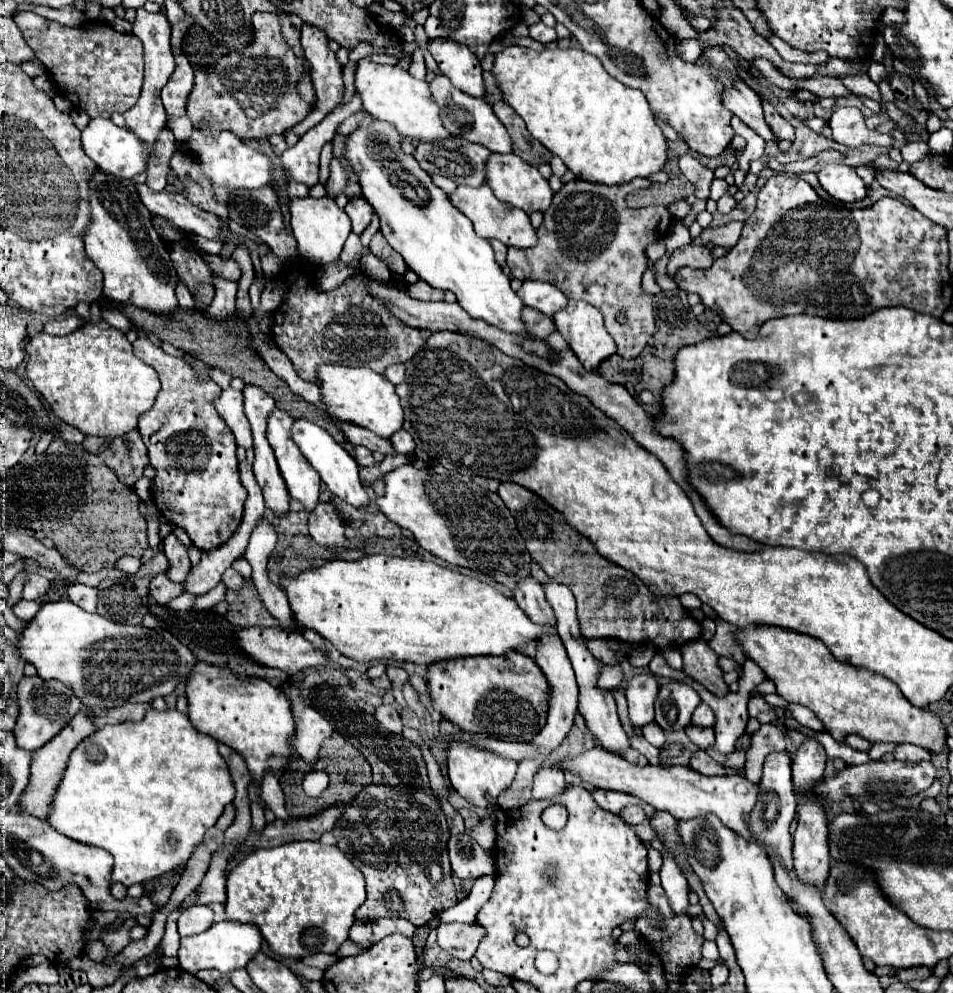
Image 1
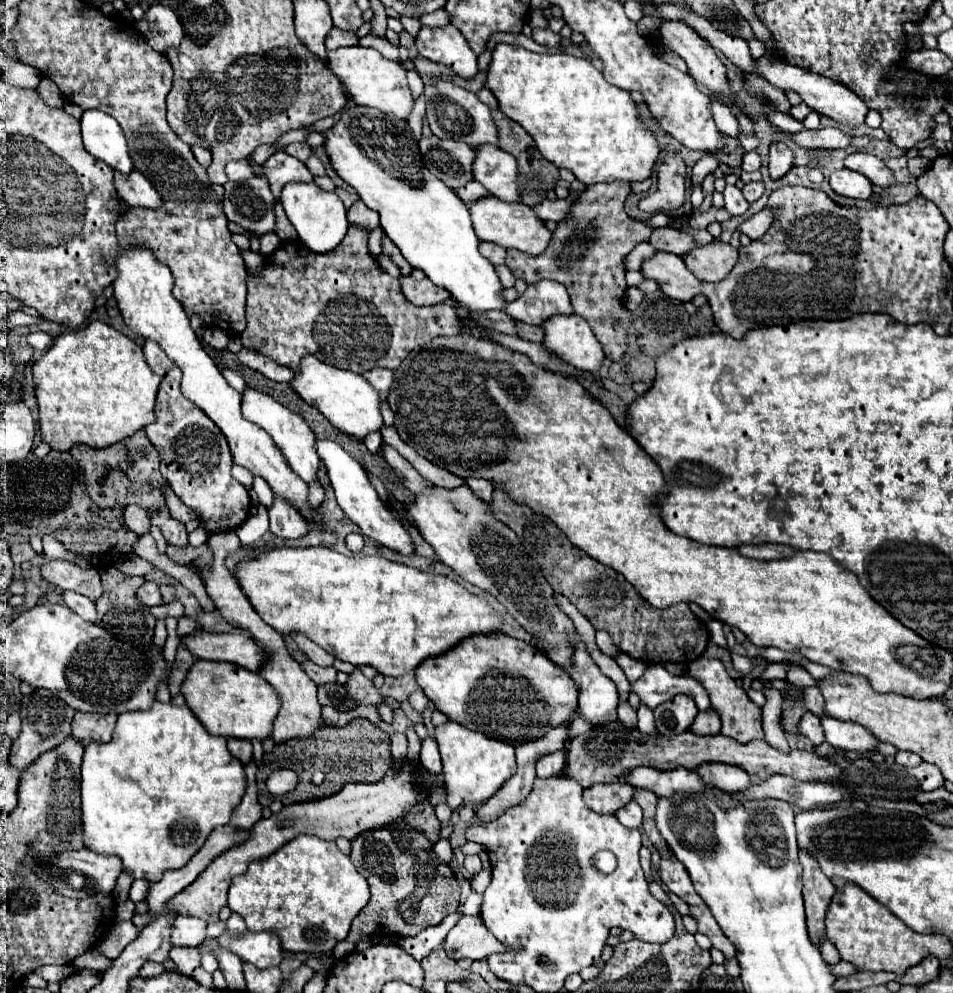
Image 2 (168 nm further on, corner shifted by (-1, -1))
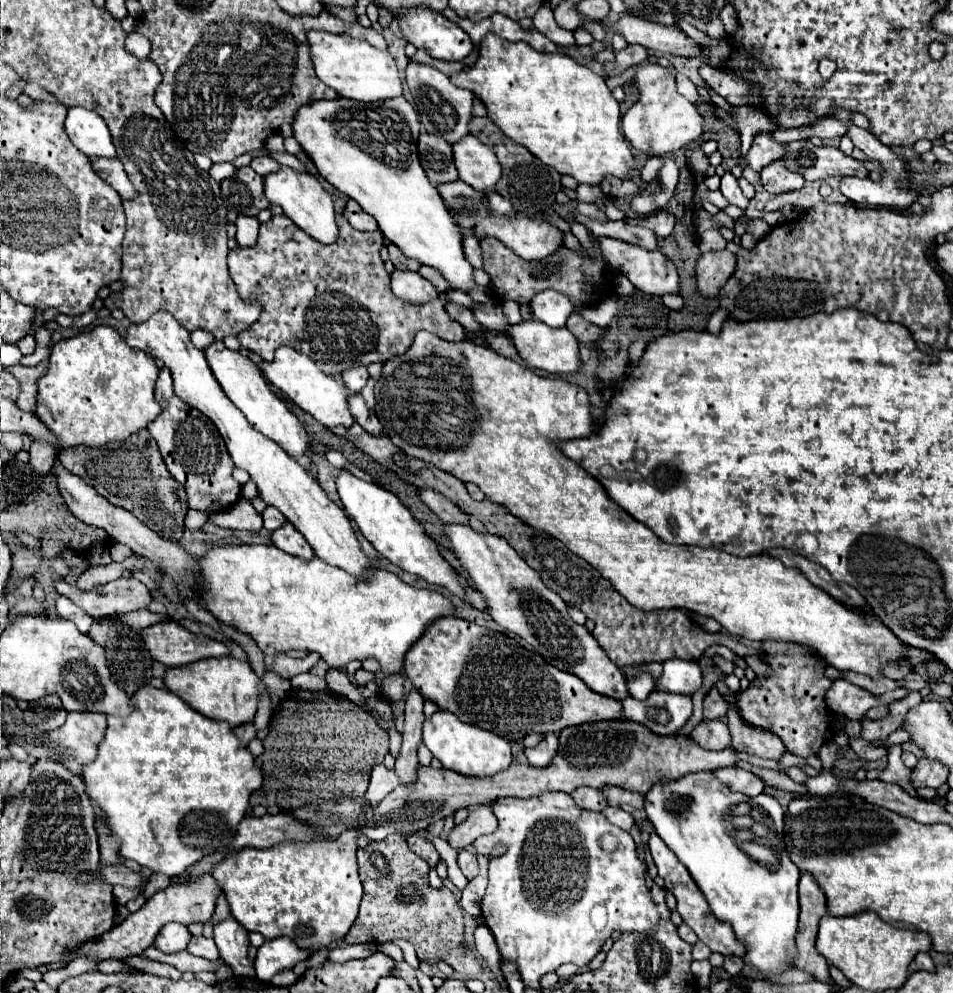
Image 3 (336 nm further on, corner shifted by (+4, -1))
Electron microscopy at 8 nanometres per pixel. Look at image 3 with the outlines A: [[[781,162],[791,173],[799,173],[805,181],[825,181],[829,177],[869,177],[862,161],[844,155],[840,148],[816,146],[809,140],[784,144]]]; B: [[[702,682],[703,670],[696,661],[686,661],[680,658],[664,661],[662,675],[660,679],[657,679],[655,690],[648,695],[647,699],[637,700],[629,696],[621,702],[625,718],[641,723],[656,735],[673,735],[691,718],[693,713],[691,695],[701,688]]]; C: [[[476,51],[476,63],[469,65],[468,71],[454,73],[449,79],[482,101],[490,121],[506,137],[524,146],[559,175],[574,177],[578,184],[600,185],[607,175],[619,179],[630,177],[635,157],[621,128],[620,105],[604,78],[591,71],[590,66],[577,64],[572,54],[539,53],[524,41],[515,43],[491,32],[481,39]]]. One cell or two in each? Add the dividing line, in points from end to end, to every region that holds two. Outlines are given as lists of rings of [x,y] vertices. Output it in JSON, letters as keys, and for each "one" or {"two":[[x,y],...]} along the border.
{"A":"one","B":{"two":[[655,689],[660,688],[690,696]]},"C":"one"}

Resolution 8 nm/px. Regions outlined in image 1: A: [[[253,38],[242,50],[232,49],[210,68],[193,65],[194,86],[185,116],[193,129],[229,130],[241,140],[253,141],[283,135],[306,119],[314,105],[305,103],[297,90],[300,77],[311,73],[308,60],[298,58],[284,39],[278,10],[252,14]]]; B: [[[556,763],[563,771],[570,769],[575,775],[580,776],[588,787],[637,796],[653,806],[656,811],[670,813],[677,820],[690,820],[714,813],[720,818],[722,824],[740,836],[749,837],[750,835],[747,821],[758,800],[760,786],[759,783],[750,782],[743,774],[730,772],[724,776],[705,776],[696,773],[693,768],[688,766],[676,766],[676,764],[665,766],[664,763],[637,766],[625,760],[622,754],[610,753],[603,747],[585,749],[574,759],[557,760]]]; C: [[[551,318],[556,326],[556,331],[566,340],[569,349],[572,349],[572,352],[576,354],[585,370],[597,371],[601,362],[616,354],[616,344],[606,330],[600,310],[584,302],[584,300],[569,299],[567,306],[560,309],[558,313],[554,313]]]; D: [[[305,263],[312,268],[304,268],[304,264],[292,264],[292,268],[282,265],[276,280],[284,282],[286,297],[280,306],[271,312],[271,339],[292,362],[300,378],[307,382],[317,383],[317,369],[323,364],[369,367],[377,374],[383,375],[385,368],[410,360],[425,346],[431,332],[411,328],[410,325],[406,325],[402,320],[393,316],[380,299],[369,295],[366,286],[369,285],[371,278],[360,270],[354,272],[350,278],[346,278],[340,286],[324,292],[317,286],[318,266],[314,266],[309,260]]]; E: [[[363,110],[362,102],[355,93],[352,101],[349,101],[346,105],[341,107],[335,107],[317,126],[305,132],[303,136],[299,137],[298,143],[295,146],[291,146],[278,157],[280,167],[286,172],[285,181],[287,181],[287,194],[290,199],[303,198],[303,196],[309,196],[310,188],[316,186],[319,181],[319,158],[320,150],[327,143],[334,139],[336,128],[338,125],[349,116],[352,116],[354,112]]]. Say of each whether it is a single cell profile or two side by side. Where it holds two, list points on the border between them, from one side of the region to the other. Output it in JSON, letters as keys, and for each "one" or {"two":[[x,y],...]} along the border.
{"A":"one","B":"one","C":"one","D":"one","E":{"two":[[286,174],[304,183],[309,188]]}}

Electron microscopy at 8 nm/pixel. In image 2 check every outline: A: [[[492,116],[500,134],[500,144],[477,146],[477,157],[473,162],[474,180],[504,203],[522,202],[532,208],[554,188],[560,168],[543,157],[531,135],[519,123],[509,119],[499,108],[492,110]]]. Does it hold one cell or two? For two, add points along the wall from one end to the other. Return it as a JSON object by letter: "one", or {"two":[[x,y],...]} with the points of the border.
{"A":{"two":[[498,147],[509,152],[517,163],[517,191],[521,195],[522,201]]}}

